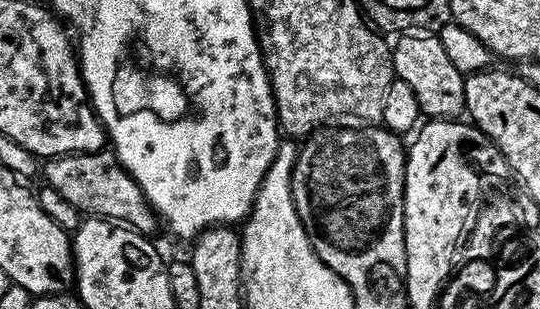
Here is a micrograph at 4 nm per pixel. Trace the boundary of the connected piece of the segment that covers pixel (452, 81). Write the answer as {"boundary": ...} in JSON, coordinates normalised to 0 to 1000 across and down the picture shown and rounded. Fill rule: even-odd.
{"boundary":[[[757,100],[726,146],[726,236],[770,294],[783,369],[796,385],[848,385],[863,366],[863,249],[830,191],[817,117],[802,104]]]}

